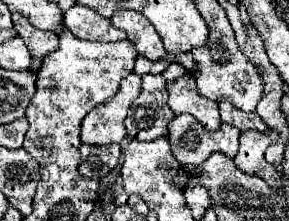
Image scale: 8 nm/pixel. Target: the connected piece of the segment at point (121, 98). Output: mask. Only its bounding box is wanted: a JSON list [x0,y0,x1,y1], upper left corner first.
[81,72,141,146]

